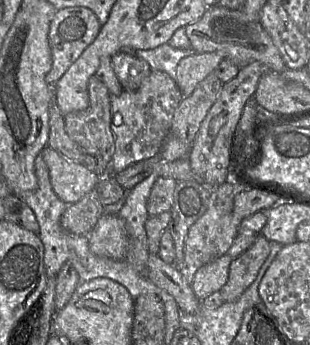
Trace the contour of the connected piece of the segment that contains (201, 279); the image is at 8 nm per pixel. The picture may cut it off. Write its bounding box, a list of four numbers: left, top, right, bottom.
[191,253,233,301]

